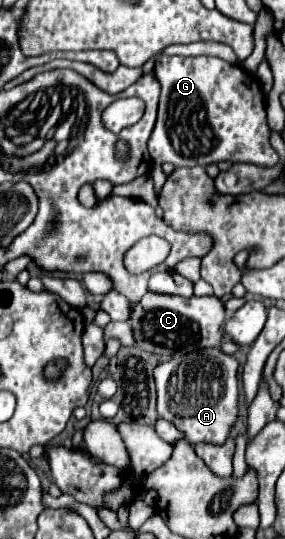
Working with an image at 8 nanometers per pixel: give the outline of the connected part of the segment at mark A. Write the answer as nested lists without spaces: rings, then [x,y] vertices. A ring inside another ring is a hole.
[[[218,348],[176,356],[154,368],[158,416],[172,422],[190,444],[224,444],[238,414],[238,362]]]

